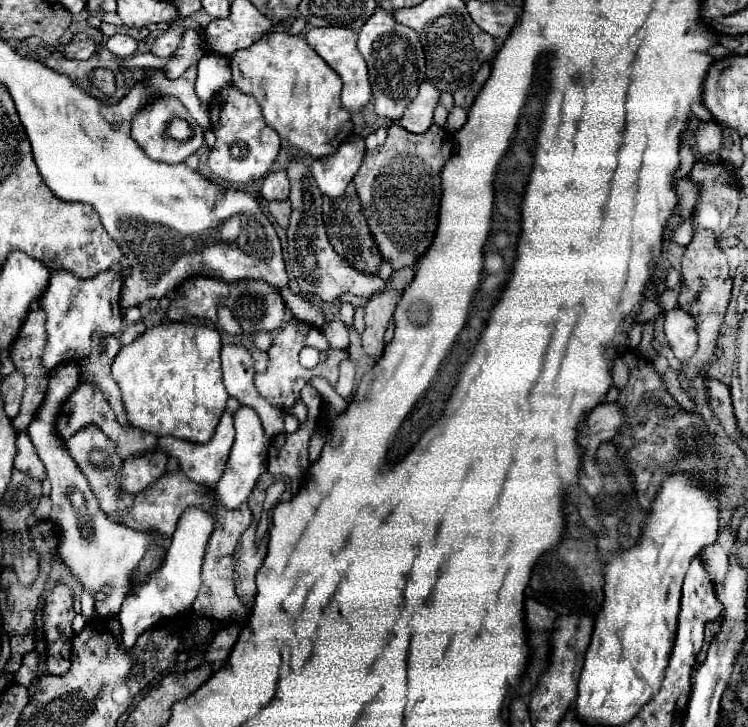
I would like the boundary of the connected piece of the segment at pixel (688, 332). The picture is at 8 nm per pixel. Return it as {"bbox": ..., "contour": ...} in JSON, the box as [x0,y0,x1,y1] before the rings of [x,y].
{"bbox":[664,309,698,361],"contour":[[[672,309],[672,311],[666,311],[664,315],[664,333],[666,333],[668,345],[672,347],[674,355],[680,361],[690,359],[696,351],[698,335],[694,331],[694,325],[696,323],[692,315],[682,309]]]}

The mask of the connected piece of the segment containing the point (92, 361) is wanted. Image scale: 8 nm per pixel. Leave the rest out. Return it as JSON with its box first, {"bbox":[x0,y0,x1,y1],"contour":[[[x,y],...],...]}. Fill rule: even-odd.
{"bbox":[80,335,126,425],"contour":[[[94,335],[90,355],[80,361],[80,373],[82,373],[82,381],[94,383],[94,387],[98,387],[104,393],[106,401],[110,403],[110,407],[114,409],[114,413],[118,417],[118,423],[126,425],[126,413],[124,413],[120,389],[110,375],[110,365],[114,361],[116,353],[120,351],[120,347],[122,347],[122,343],[112,335]],[[100,341],[106,341],[104,353],[100,353],[100,349],[98,349]]]}

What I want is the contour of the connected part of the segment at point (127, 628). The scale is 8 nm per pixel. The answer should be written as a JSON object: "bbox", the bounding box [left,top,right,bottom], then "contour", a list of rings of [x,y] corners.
{"bbox":[118,507,214,651],"contour":[[[194,507],[186,509],[182,515],[176,533],[172,537],[172,545],[168,547],[164,563],[144,581],[138,589],[132,589],[122,603],[122,611],[118,615],[120,621],[120,635],[124,649],[130,651],[136,645],[136,639],[154,627],[160,627],[176,617],[182,617],[192,611],[192,603],[200,589],[200,567],[206,543],[214,529],[214,519],[206,511],[198,511]]]}

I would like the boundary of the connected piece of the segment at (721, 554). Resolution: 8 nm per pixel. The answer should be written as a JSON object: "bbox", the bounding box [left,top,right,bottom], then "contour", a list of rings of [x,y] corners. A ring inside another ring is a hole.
{"bbox":[702,543,728,581],"contour":[[[714,543],[714,545],[704,547],[702,555],[704,555],[706,569],[710,571],[710,577],[714,581],[720,581],[726,575],[726,569],[728,569],[728,553],[718,543]]]}

